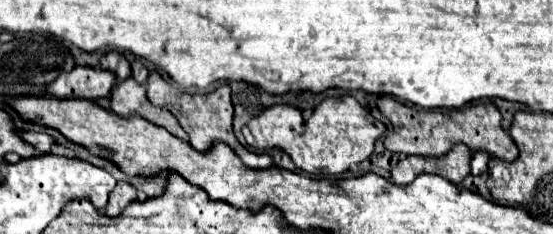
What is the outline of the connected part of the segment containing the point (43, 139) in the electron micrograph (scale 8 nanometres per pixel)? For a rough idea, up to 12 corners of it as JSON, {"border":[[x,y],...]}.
{"border":[[21,132],[22,139],[49,153],[53,139],[43,132]]}

